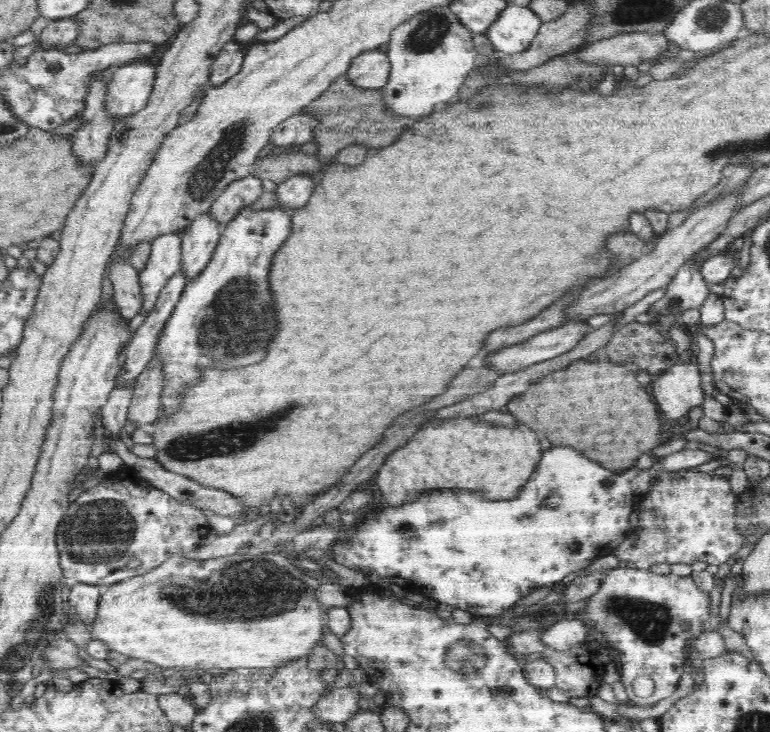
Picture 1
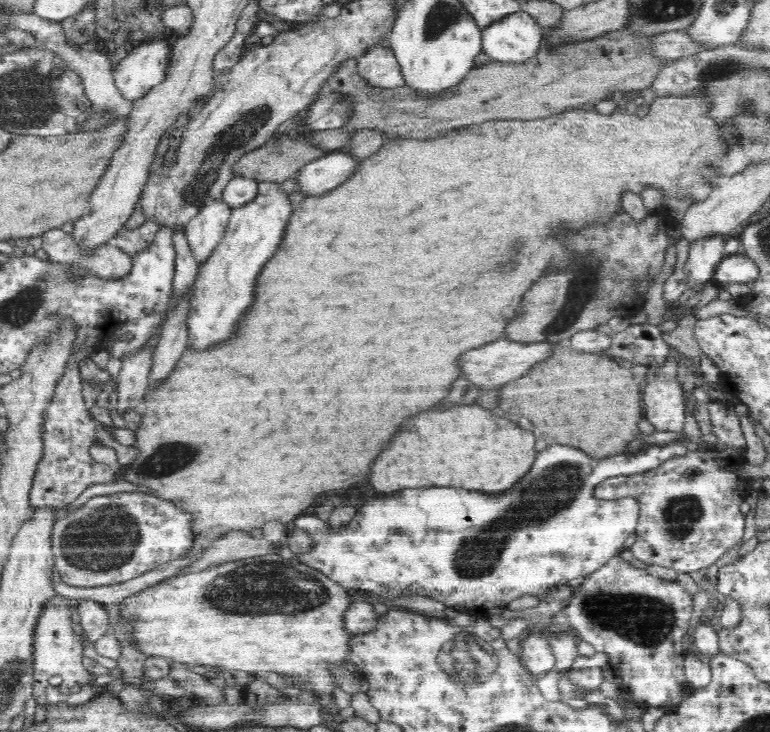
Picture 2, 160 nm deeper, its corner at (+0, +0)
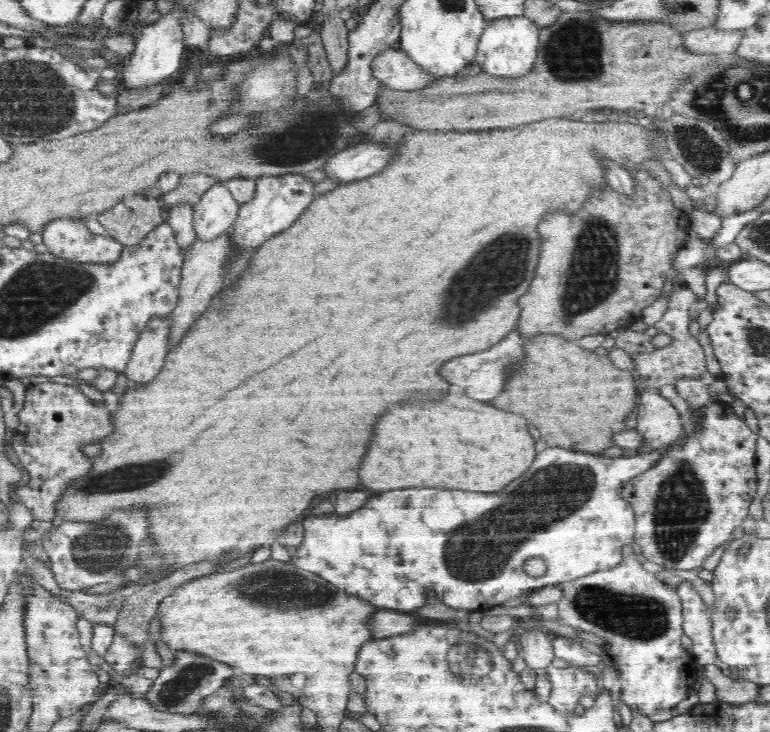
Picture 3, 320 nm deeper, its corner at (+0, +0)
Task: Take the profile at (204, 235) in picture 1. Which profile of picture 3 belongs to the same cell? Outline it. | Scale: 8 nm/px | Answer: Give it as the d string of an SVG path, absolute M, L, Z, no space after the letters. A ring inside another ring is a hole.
M225 183L213 184L193 206L192 223L197 239L208 242L222 236L238 218L240 205Z

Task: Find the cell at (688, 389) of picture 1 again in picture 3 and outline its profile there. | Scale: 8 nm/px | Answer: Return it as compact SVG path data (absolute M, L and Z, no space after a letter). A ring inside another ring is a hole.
M647 389L640 393L640 403L637 404L634 414L637 418L635 431L642 435L644 442L631 452L637 454L646 454L646 452L654 452L662 446L673 443L683 432L684 421L679 412L666 400L658 391L658 389Z

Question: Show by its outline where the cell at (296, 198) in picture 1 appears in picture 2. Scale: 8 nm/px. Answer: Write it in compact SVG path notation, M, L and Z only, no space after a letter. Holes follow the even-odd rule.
M333 152L306 164L296 176L298 191L308 197L320 196L356 173L361 161L352 154Z

